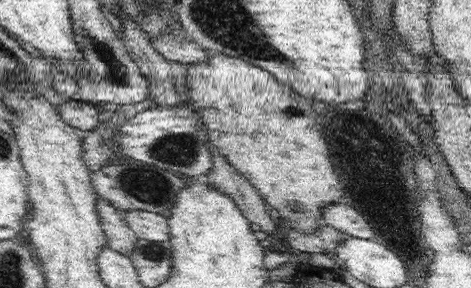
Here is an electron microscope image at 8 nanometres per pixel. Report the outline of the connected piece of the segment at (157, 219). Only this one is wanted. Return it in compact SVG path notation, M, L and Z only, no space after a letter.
M131 211L127 215L131 230L134 230L140 239L161 242L170 240L170 222L165 215L147 211Z

